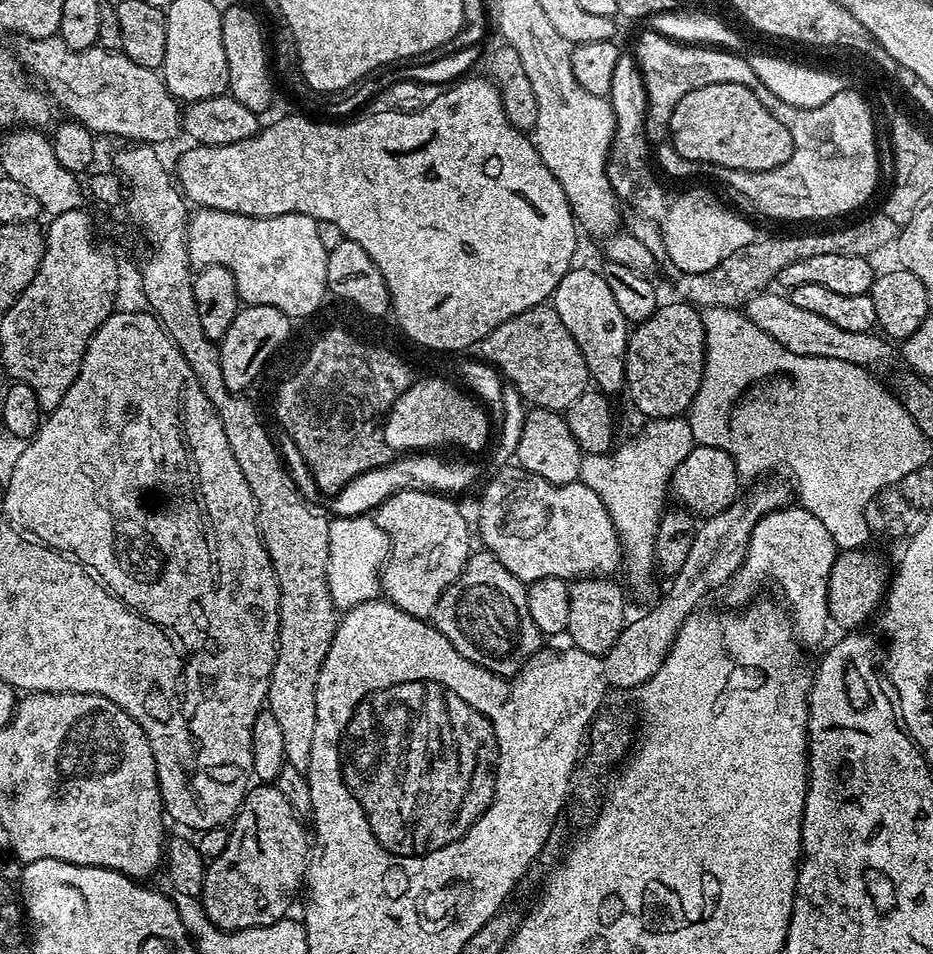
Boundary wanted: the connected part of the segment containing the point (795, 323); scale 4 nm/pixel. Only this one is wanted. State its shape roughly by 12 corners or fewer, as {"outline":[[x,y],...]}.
{"outline":[[765,290],[742,311],[786,350],[863,366],[891,358],[875,331],[842,330]]}

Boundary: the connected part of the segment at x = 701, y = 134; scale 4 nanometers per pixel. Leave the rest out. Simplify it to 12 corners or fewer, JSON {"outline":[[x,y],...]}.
{"outline":[[698,86],[672,147],[698,166],[769,172],[790,130],[746,86]]}

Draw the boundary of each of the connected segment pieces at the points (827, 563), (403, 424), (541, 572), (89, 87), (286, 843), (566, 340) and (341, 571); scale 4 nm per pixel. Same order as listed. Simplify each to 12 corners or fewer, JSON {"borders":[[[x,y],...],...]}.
{"borders":[[[801,506],[754,526],[734,577],[744,596],[773,580],[799,643],[830,629],[838,555]],[[440,376],[413,379],[382,425],[393,453],[480,452],[485,405]],[[504,468],[480,540],[531,582],[613,575],[600,495]],[[59,35],[17,61],[94,134],[148,146],[181,135],[159,71]],[[249,787],[204,870],[222,931],[289,915],[310,855],[288,796]],[[550,306],[478,345],[529,405],[563,413],[590,384]],[[371,515],[329,519],[337,609],[377,599],[390,560]]]}

